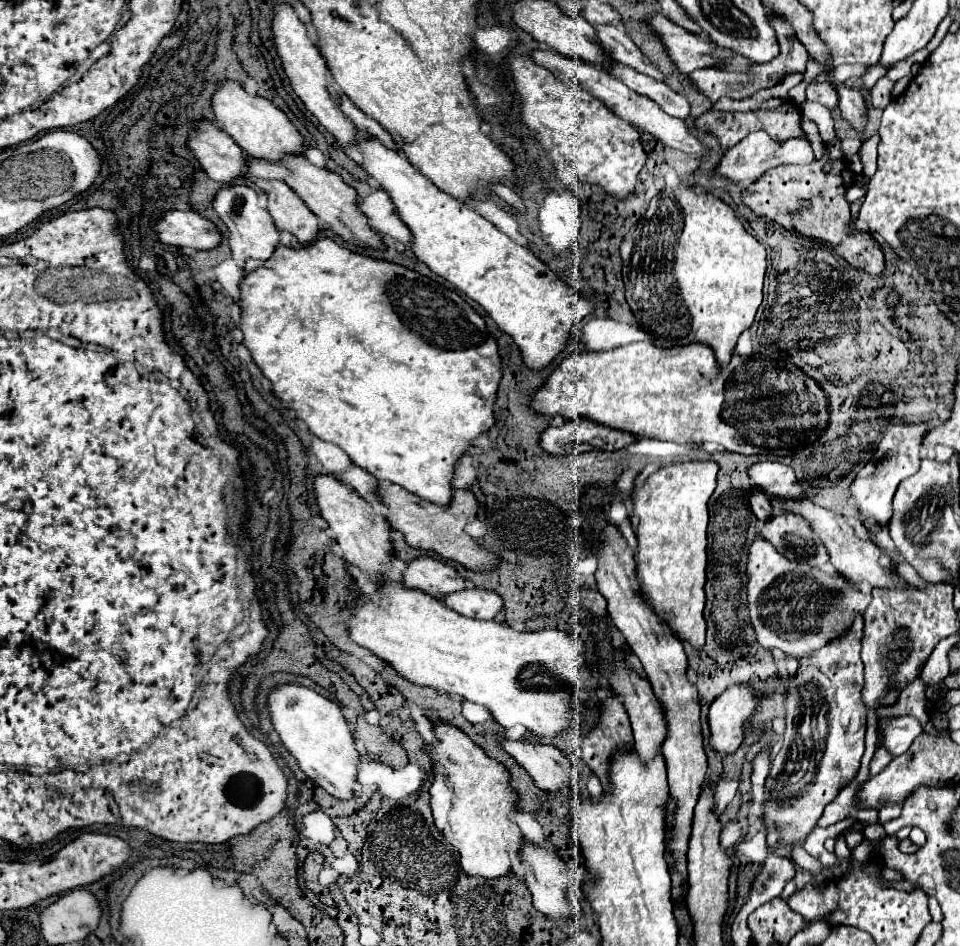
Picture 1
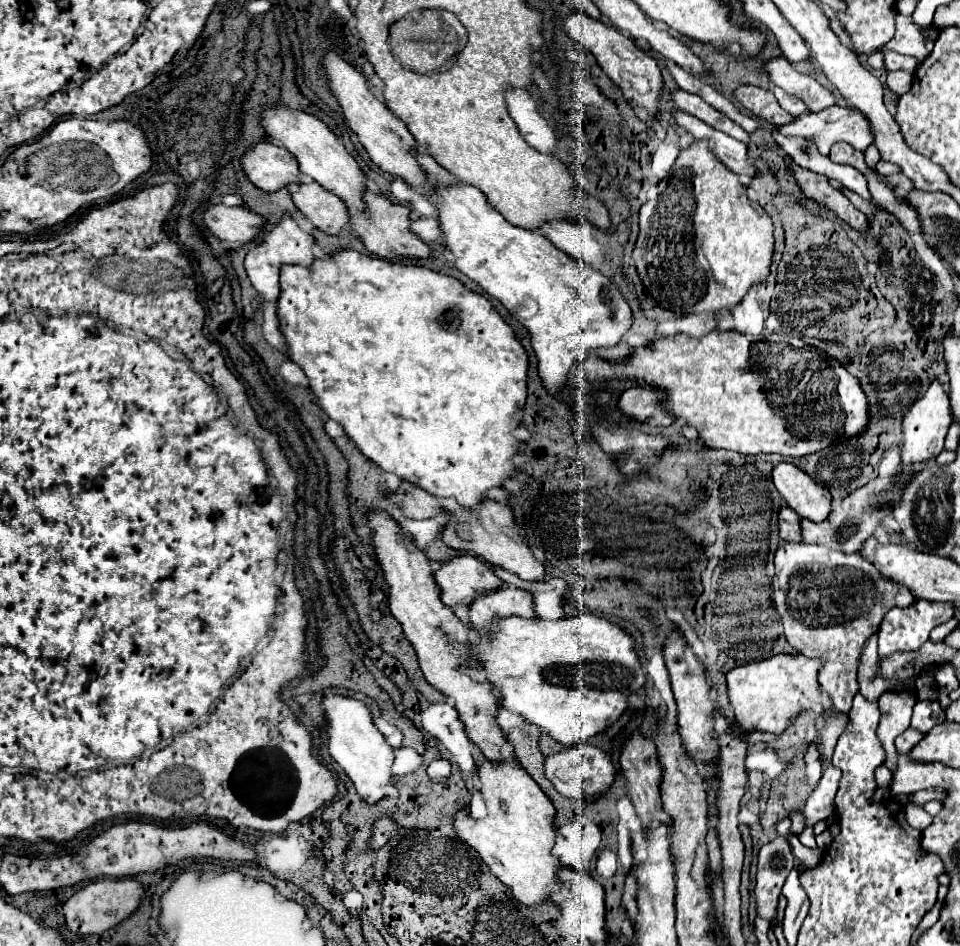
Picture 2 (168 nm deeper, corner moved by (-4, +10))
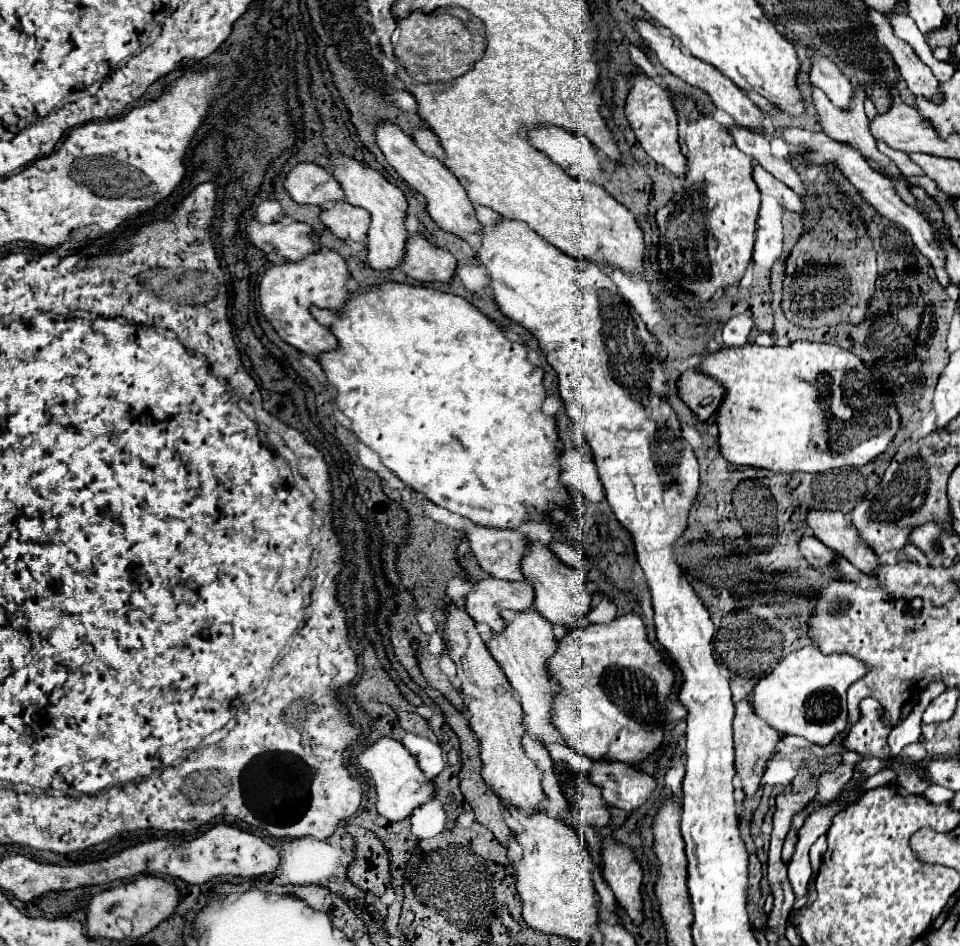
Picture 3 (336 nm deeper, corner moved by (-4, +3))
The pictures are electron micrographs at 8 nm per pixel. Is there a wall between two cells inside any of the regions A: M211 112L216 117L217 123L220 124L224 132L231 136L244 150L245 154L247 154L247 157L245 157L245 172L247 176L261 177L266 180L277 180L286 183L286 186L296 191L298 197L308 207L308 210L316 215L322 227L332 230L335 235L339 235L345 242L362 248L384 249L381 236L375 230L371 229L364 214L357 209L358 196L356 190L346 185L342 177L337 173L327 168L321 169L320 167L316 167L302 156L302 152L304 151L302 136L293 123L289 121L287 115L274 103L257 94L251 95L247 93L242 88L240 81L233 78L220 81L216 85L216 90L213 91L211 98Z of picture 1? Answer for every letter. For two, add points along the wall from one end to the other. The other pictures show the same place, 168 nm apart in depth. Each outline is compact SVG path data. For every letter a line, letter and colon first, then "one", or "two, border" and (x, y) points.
A: two, border (301, 154), (287, 153), (277, 160), (252, 154), (247, 155)

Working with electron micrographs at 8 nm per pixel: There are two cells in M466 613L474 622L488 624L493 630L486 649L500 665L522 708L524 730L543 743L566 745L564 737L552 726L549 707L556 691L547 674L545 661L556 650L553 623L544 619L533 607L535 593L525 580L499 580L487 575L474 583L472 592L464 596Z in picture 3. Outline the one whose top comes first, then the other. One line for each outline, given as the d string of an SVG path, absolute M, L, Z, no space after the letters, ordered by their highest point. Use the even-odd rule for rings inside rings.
M487 575L474 583L472 592L464 596L466 613L474 622L488 624L494 633L503 631L503 611L533 609L535 593L525 580L499 580Z
M536 609L529 611L503 611L503 631L492 634L486 649L500 665L506 679L511 684L522 708L524 730L543 743L566 745L564 737L552 726L549 707L556 691L547 674L545 661L556 650L557 640L553 633L553 623L544 619Z

